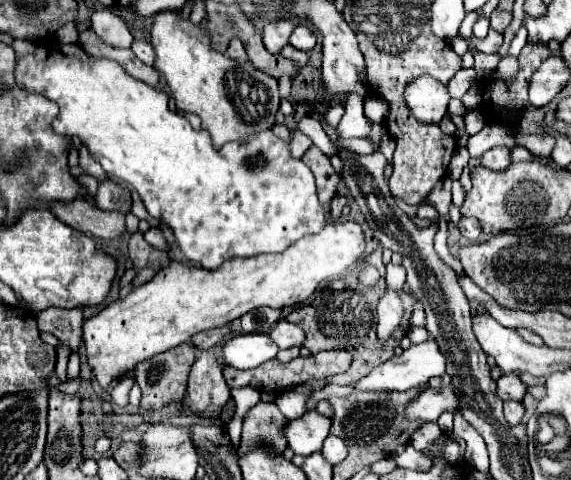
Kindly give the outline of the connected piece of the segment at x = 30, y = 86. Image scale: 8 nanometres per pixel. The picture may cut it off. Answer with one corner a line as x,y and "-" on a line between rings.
56,39
52,41
46,41
42,45
36,47
36,53
34,55
22,55
22,57
16,57
16,85
22,87
24,91
28,93
38,93
38,95
44,95
48,97
50,101
58,103
60,107
60,113
58,117
54,119
52,123
52,129
60,135
68,135
68,137
78,137
90,157
94,161
98,161
102,165
102,169
106,171
108,177
112,177
114,181
120,181
128,187
134,187
140,195
140,199
144,201
148,213
160,221
160,223
166,223
172,231
174,231
174,237
176,237
176,243
180,247
180,251
186,255
186,259
206,267
206,269
214,269
218,267
224,259
232,259
232,257
252,257
252,255
262,255
262,253
274,253
274,251
282,251
286,249
288,245
292,245
294,241
298,241
300,237
306,237
306,235
314,235
318,231
322,231
322,227
326,225
326,213
324,213
324,207
322,203
318,201
318,195
316,195
316,187
314,187
314,177
312,177
312,171
300,161
300,159
292,159
290,155
290,147
280,141
272,131
262,131
262,133
254,133
250,135
248,139
244,139
242,143
228,143
224,145
222,149
214,149
212,143
210,143
210,135
208,131
200,129
200,131
194,131
190,127
190,123
178,115
178,113
172,113
168,109
168,95
164,91
158,91
138,79
134,79
132,75
128,75
118,63
110,61
110,59
104,59
104,57
92,57
88,55
80,45
62,45
58,43

